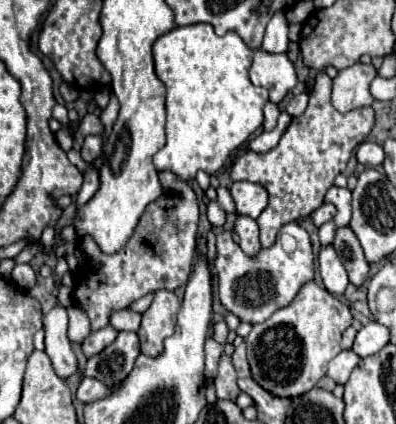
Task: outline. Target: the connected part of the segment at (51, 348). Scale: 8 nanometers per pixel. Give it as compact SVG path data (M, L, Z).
M55 306L43 316L45 352L61 378L67 378L73 372L77 372L77 358L71 350L67 328L69 328L69 314L65 306Z

